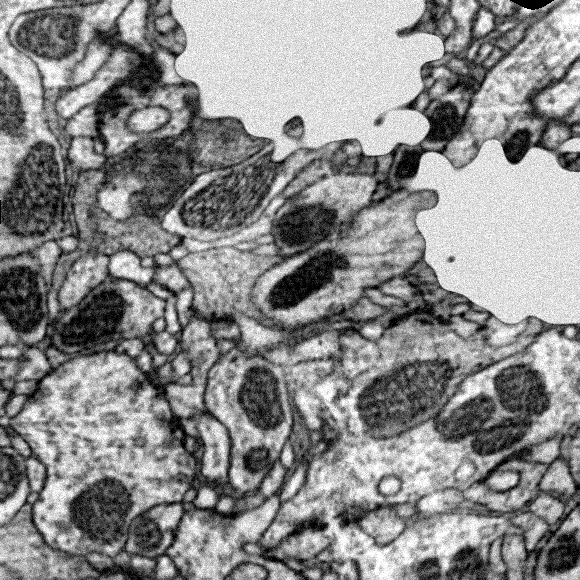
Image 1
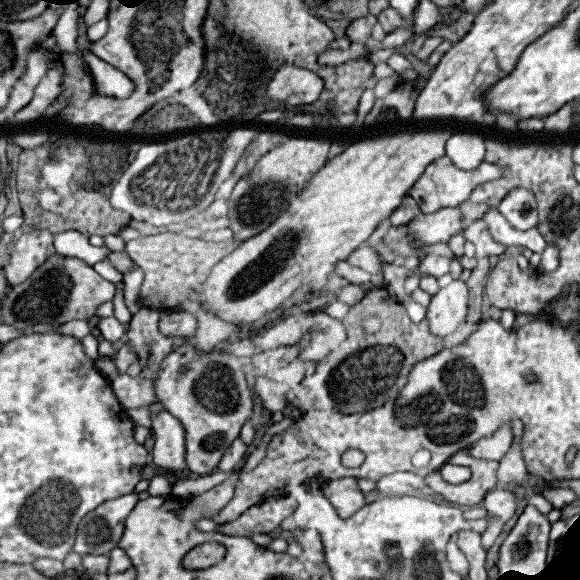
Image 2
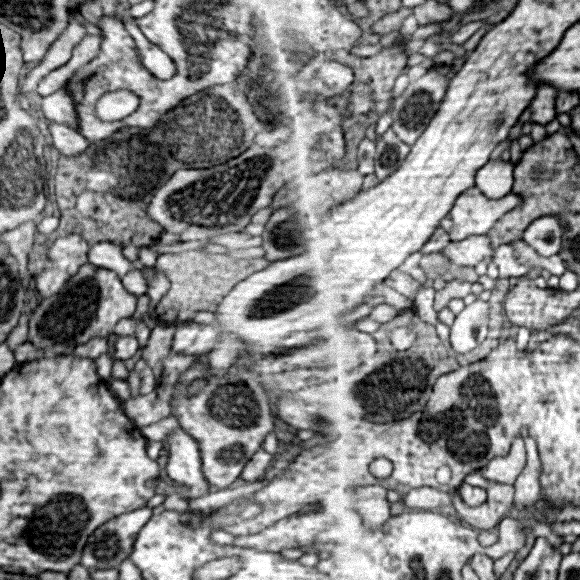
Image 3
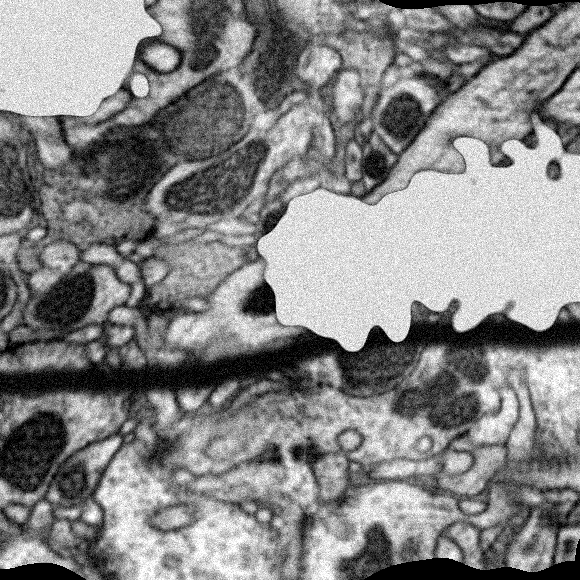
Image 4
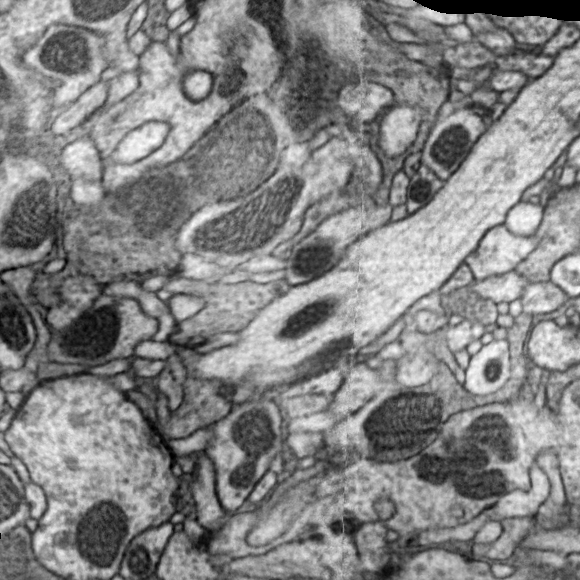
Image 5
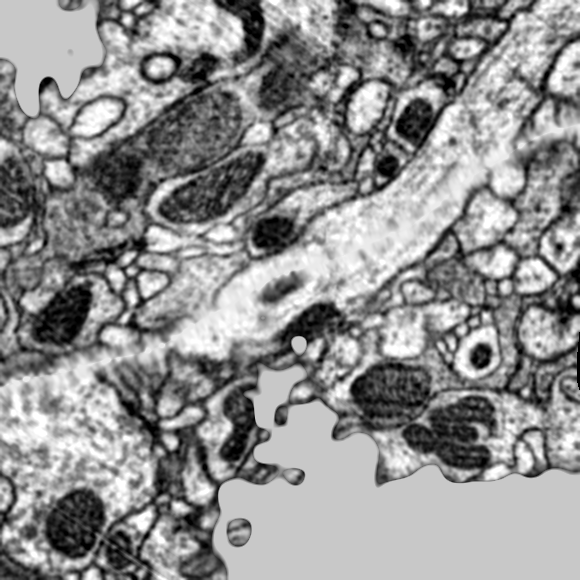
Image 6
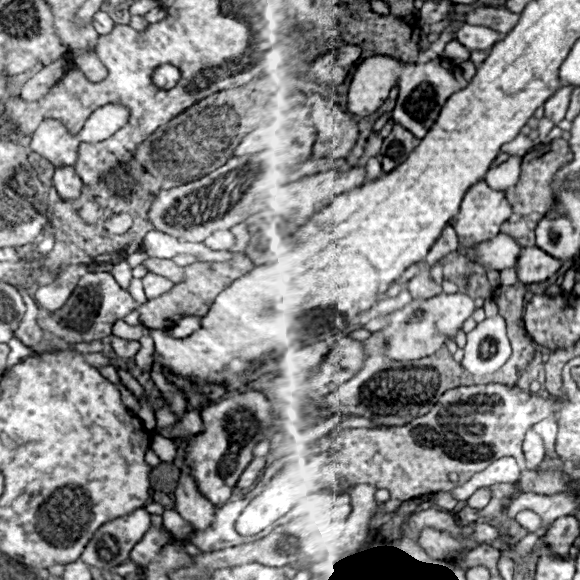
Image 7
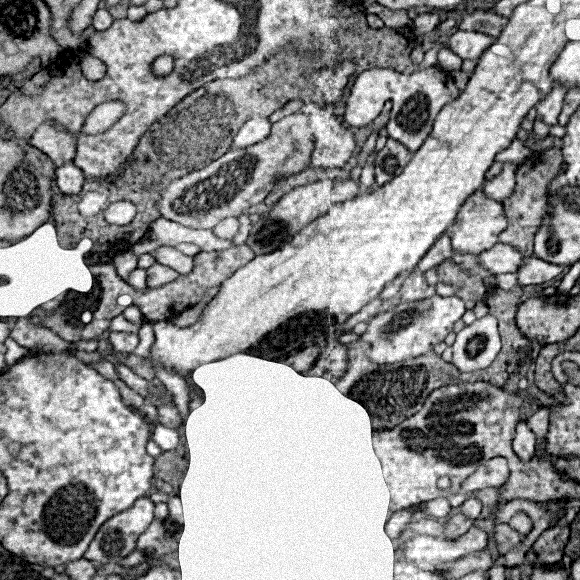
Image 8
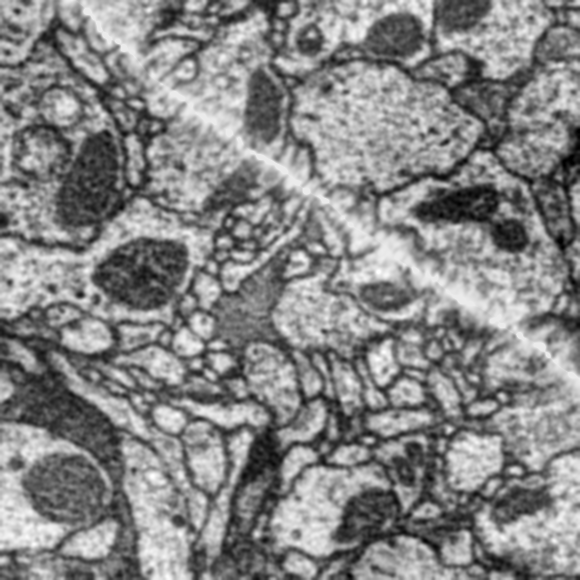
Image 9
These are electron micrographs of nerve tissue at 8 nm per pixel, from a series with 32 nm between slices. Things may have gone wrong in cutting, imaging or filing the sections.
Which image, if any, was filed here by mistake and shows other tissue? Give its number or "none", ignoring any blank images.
9

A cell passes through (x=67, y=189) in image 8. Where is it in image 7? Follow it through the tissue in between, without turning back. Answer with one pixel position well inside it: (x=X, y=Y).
(x=67, y=182)

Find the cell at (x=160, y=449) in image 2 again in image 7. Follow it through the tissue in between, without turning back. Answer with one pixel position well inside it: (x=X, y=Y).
(x=190, y=504)

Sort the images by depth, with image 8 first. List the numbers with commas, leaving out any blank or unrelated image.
8, 7, 6, 5, 4, 3, 2, 1

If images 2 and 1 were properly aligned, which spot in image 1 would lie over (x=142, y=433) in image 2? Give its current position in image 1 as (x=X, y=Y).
(x=191, y=443)

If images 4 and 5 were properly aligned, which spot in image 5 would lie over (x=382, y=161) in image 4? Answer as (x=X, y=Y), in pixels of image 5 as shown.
(x=429, y=187)

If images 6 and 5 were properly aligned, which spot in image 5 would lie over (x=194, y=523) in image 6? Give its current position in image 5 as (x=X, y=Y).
(x=205, y=547)

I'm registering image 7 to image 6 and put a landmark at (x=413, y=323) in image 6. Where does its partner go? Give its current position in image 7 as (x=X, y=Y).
(x=421, y=321)

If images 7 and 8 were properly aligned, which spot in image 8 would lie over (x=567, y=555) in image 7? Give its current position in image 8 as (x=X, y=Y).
(x=560, y=561)

